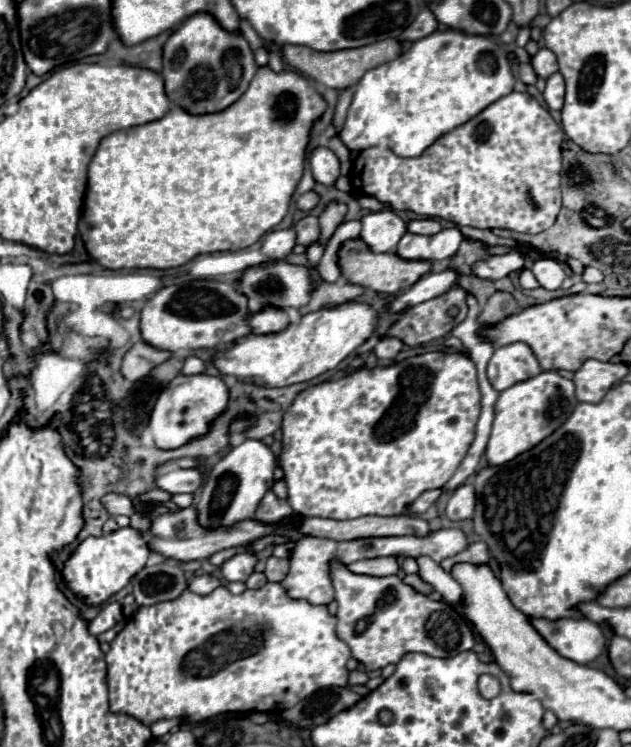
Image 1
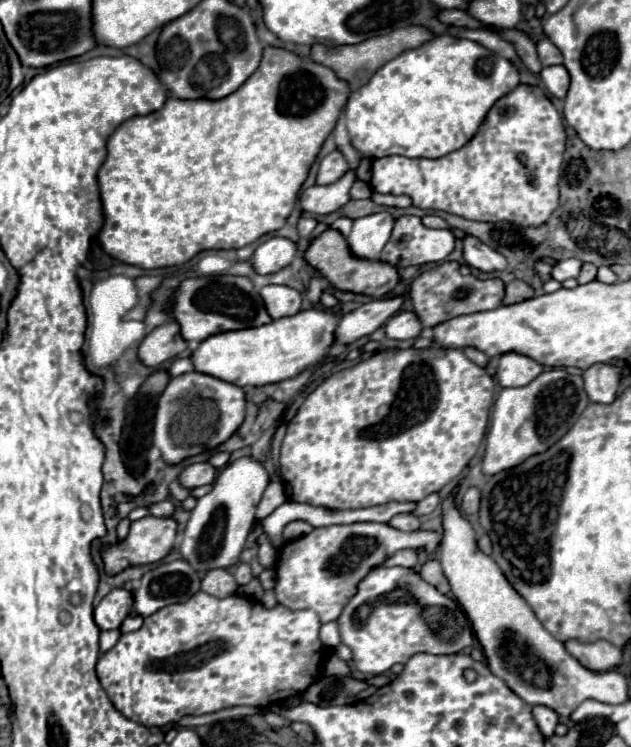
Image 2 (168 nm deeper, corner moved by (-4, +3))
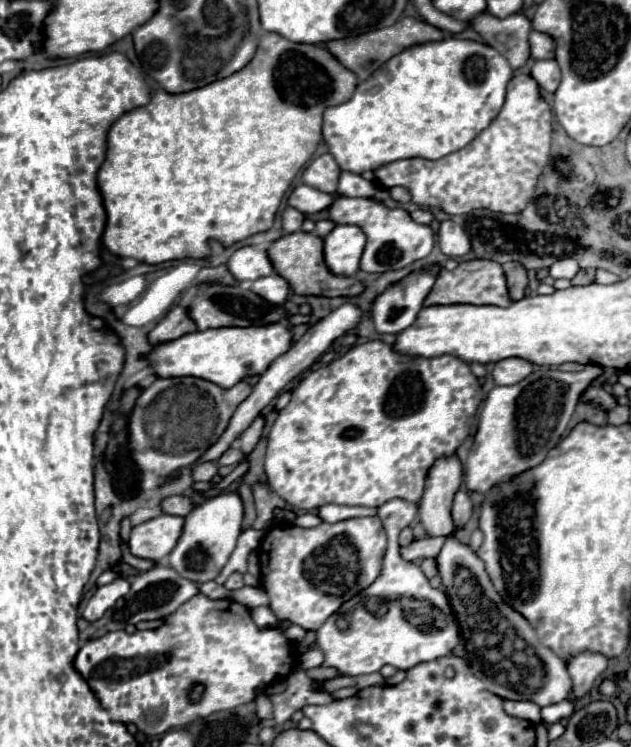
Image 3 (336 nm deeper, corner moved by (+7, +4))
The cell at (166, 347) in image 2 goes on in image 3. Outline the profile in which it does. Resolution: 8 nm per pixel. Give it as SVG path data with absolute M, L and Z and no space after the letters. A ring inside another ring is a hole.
M175 305L157 323L157 327L149 333L149 341L151 341L151 345L157 345L157 343L173 341L173 339L177 339L177 337L181 337L185 333L191 333L191 331L197 331L197 325L189 317L189 309L187 307L181 307L181 305Z

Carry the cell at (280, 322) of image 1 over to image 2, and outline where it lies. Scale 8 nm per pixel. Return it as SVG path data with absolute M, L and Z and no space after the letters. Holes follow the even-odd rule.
M264 286L260 292L266 312L270 314L272 320L276 318L284 318L284 316L294 316L296 312L300 312L300 302L302 302L302 294L288 288L288 286Z

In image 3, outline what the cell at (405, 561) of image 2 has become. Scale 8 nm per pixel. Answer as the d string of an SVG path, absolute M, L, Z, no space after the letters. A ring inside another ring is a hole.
M425 537L419 541L413 541L409 547L401 549L403 559L415 561L415 559L425 559L425 557L437 557L443 543L447 537Z

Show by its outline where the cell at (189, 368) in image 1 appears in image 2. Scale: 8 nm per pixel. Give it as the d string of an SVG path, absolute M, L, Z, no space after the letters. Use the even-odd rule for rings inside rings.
M174 360L168 368L170 376L178 376L178 374L184 374L184 372L192 372L194 366L192 366L192 360Z

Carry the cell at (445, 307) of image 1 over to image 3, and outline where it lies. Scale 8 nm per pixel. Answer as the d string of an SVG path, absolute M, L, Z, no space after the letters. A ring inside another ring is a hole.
M473 259L473 261L459 263L453 271L441 269L441 275L437 277L433 291L425 299L425 305L453 305L453 303L509 307L513 301L507 291L503 267L491 259Z

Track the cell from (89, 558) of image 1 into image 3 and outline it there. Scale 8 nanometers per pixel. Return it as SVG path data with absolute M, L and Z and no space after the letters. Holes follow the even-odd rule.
M161 513L131 531L129 549L133 555L151 559L151 561L163 561L169 551L177 545L177 539L183 531L183 517Z

